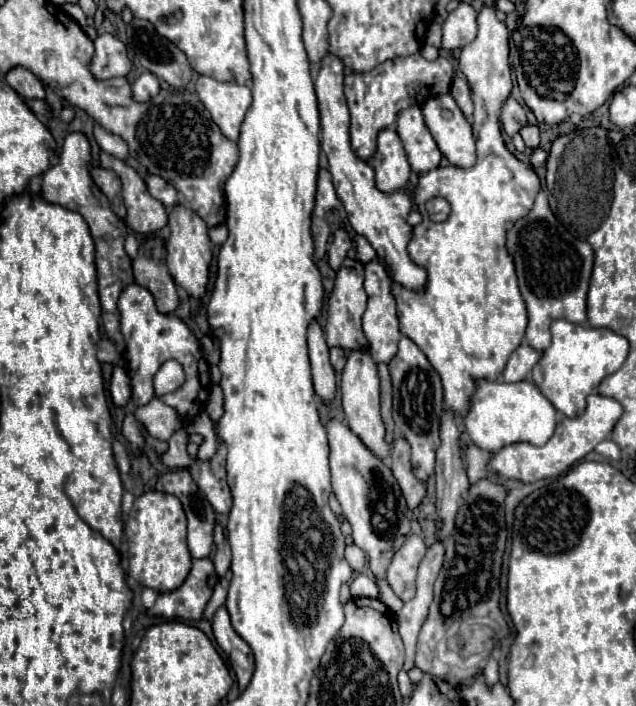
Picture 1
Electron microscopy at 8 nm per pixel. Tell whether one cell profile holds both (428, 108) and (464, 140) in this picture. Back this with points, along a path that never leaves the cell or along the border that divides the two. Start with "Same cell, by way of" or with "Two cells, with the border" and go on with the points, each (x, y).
Same cell, by way of (452, 139)

